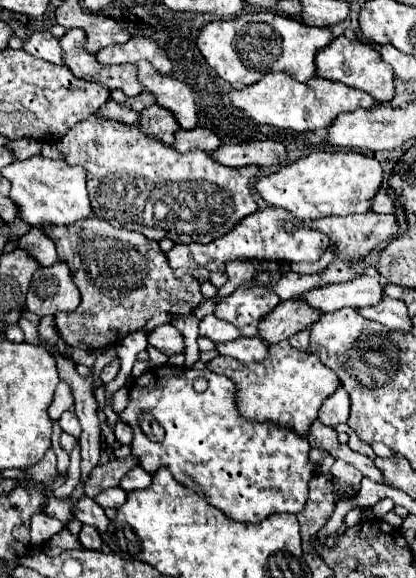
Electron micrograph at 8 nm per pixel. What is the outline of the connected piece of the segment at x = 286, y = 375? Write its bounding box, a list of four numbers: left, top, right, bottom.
[209,342,341,434]

